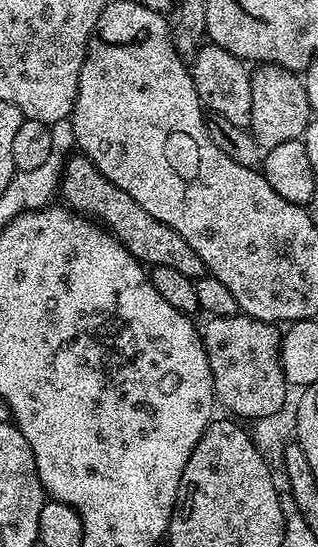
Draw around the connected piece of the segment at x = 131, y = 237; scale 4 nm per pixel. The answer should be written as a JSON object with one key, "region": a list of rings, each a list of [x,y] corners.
{"region":[[[72,155],[65,160],[58,193],[61,198],[64,196],[62,201],[67,208],[102,223],[109,233],[114,234],[118,243],[122,243],[122,247],[126,247],[126,251],[130,251],[130,255],[134,255],[136,260],[145,266],[174,267],[174,271],[182,271],[182,275],[193,279],[205,276],[204,264],[202,259],[198,259],[194,247],[190,247],[190,243],[186,243],[186,239],[182,239],[182,235],[178,235],[178,231],[166,227],[166,223],[158,223],[158,219],[154,219],[154,215],[142,211],[142,207],[138,207],[138,203],[134,203],[134,199],[130,199],[130,195],[126,195],[126,191],[122,191],[122,187],[114,187],[114,183],[110,183],[110,179],[106,179],[106,175],[102,175],[96,170],[89,157]]]}

